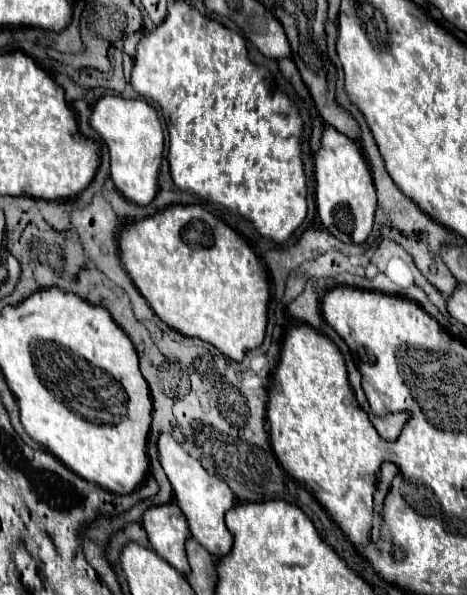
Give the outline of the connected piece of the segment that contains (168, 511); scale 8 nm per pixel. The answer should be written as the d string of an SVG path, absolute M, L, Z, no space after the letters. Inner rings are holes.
M170 502L156 508L152 506L152 510L146 510L142 516L142 526L148 532L150 548L154 548L168 564L186 576L190 572L190 564L184 544L190 536L190 528L178 504Z

